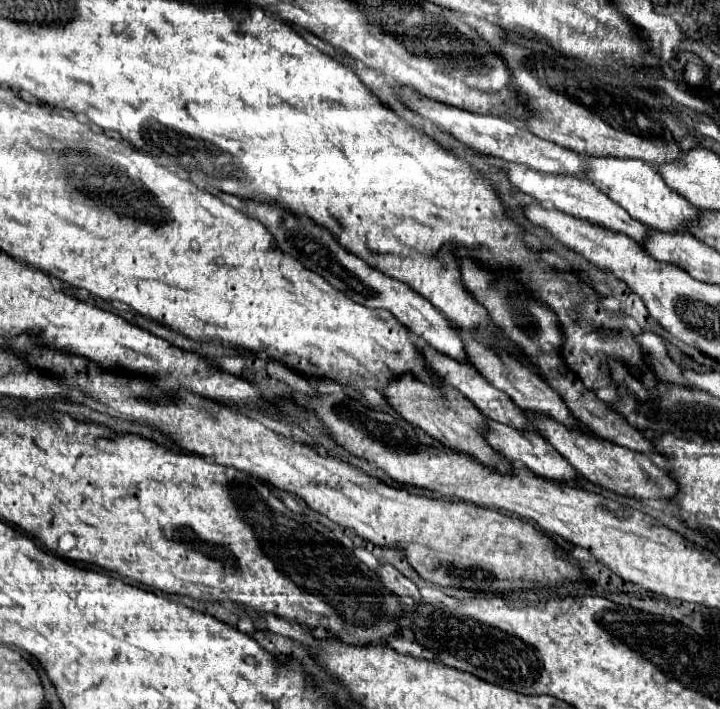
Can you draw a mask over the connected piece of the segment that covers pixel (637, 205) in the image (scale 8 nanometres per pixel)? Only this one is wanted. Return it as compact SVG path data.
M585 156L587 172L585 178L593 182L603 194L607 194L615 204L619 204L631 218L641 224L663 230L663 232L687 232L685 222L693 222L699 216L699 210L689 204L683 196L677 196L657 172L655 164L645 164L643 160L615 158L615 156Z

